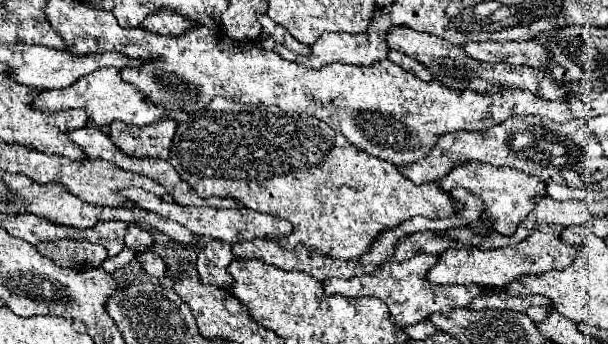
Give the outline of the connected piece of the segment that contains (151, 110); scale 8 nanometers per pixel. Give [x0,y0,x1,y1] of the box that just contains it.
[32,68,188,126]

